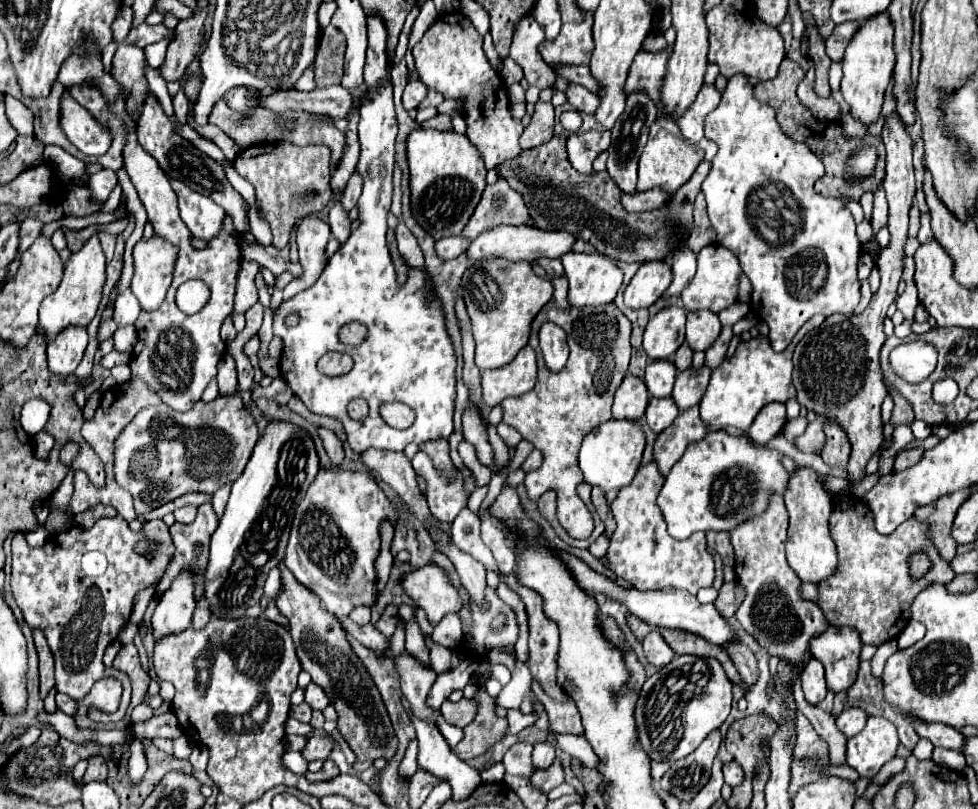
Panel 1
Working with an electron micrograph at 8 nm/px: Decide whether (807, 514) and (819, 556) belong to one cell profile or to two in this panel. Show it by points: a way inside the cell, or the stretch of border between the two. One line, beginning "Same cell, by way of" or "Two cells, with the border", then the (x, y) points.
Same cell, by way of (810, 537)

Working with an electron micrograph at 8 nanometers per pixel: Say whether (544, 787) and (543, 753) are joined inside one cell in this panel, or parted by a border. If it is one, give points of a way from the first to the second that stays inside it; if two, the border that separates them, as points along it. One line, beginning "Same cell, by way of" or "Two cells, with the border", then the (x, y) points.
Two cells, with the border (536, 770), (548, 769), (548, 766), (553, 765), (553, 763), (557, 759)

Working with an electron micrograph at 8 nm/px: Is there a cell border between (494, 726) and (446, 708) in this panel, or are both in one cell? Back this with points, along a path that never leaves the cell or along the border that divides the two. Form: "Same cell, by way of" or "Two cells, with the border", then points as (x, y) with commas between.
Two cells, with the border (463, 728), (469, 725), (469, 723), (472, 723), (473, 719), (475, 719), (476, 717), (478, 711), (478, 701), (474, 697)

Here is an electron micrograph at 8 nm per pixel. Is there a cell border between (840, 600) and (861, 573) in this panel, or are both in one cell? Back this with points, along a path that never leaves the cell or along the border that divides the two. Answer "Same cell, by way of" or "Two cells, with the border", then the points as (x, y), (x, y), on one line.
Same cell, by way of (847, 585)

